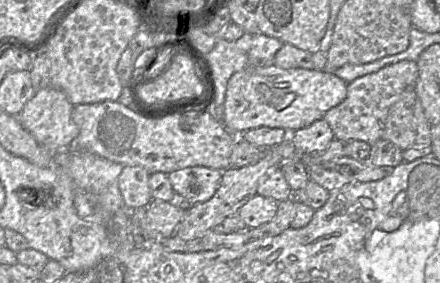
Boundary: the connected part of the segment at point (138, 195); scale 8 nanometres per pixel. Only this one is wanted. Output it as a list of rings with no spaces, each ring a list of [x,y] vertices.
[[[124,166],[118,186],[127,209],[146,207],[152,200],[149,186],[150,173],[141,166]]]

